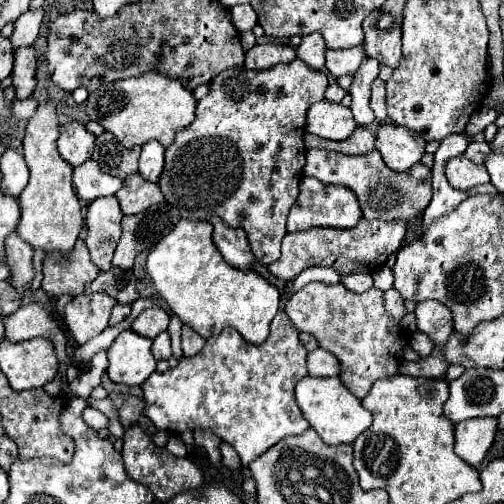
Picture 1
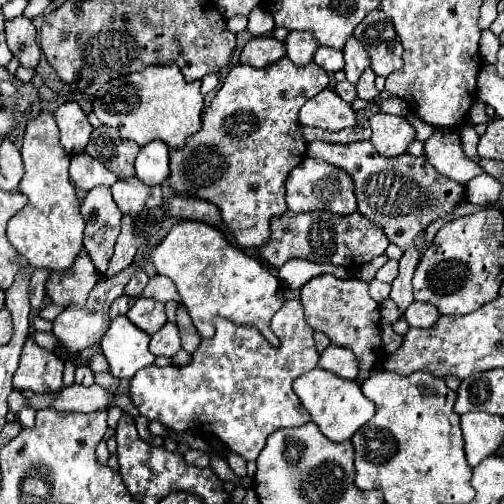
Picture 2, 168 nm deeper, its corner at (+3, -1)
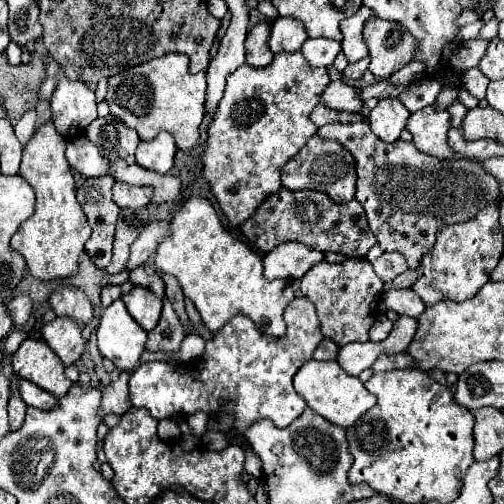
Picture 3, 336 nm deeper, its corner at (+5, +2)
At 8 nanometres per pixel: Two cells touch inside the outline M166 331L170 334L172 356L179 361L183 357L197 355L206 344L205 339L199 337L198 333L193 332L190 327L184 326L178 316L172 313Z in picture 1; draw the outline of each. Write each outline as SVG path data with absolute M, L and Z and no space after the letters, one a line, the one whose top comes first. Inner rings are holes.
M171 313L170 322L168 324L167 330L168 334L170 334L171 343L170 346L172 348L172 356L175 357L177 360L181 361L184 357L182 346L181 346L181 330L182 330L183 323L178 319L177 315Z
M182 326L181 334L181 348L184 352L184 357L193 357L193 355L197 355L204 348L206 340L199 337L198 333L193 332L193 329L190 327Z

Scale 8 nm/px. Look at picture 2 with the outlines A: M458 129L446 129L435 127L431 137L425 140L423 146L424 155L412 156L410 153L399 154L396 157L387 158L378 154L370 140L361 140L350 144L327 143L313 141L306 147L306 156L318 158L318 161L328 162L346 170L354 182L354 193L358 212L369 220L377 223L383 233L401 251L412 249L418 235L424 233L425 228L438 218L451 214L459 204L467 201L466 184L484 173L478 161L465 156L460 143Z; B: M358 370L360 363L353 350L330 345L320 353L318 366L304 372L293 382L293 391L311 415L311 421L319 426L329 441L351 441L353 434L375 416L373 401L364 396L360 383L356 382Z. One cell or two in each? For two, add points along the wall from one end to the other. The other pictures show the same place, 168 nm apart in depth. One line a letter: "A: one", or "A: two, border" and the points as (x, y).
A: two, border (424, 155), (438, 171), (454, 181), (459, 181), (465, 185)
B: two, border (318, 366), (333, 371), (344, 378), (355, 380)

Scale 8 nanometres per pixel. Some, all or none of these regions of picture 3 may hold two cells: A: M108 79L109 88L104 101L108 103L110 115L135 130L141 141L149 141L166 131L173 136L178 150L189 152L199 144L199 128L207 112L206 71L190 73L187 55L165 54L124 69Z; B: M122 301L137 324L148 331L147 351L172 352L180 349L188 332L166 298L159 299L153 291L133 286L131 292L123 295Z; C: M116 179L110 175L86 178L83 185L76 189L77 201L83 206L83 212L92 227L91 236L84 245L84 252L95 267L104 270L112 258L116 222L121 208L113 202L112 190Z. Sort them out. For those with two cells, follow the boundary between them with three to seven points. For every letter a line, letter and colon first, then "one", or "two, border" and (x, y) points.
A: one
B: two, border (162, 300), (158, 321), (149, 332)
C: one

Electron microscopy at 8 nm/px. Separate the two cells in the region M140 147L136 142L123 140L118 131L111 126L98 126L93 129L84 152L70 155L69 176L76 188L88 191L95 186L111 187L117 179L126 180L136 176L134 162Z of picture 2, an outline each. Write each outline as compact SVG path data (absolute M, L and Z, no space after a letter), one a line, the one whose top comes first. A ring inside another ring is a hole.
M111 126L94 128L85 151L117 174L118 179L126 180L136 176L134 162L140 147L136 142L123 140Z
M87 151L70 155L69 176L76 188L85 191L92 190L95 186L111 187L118 179L117 174L108 170Z

